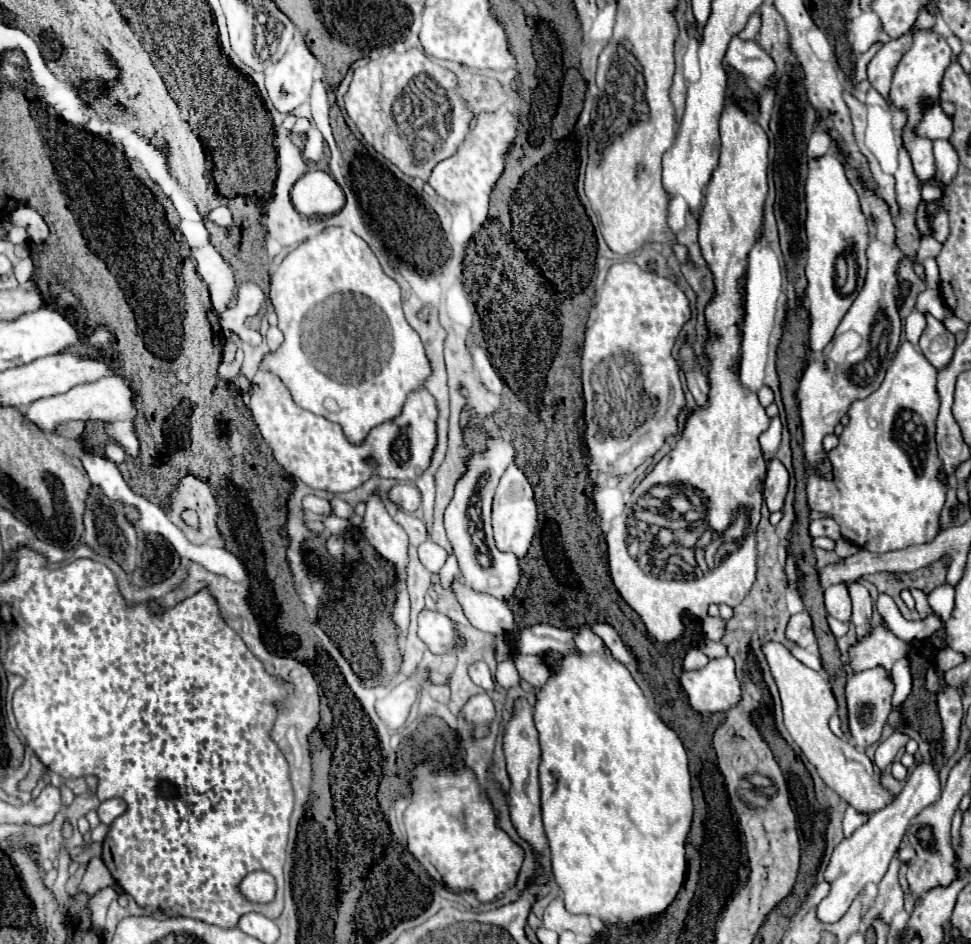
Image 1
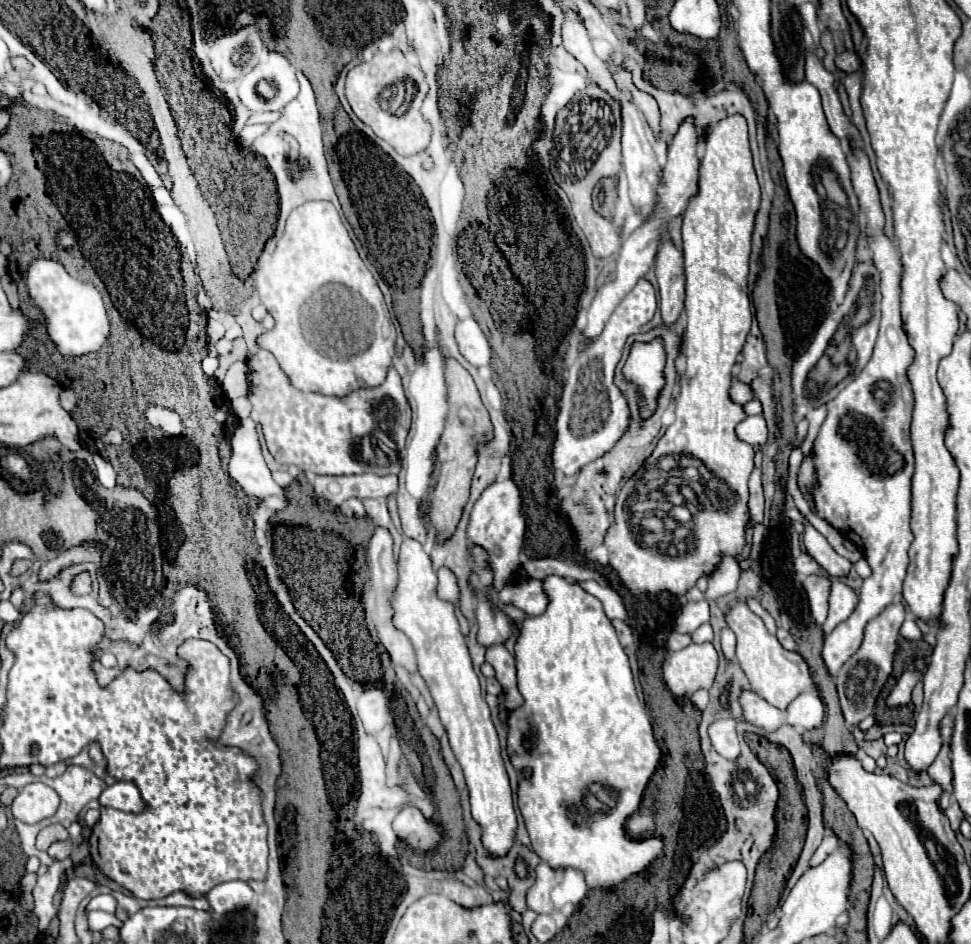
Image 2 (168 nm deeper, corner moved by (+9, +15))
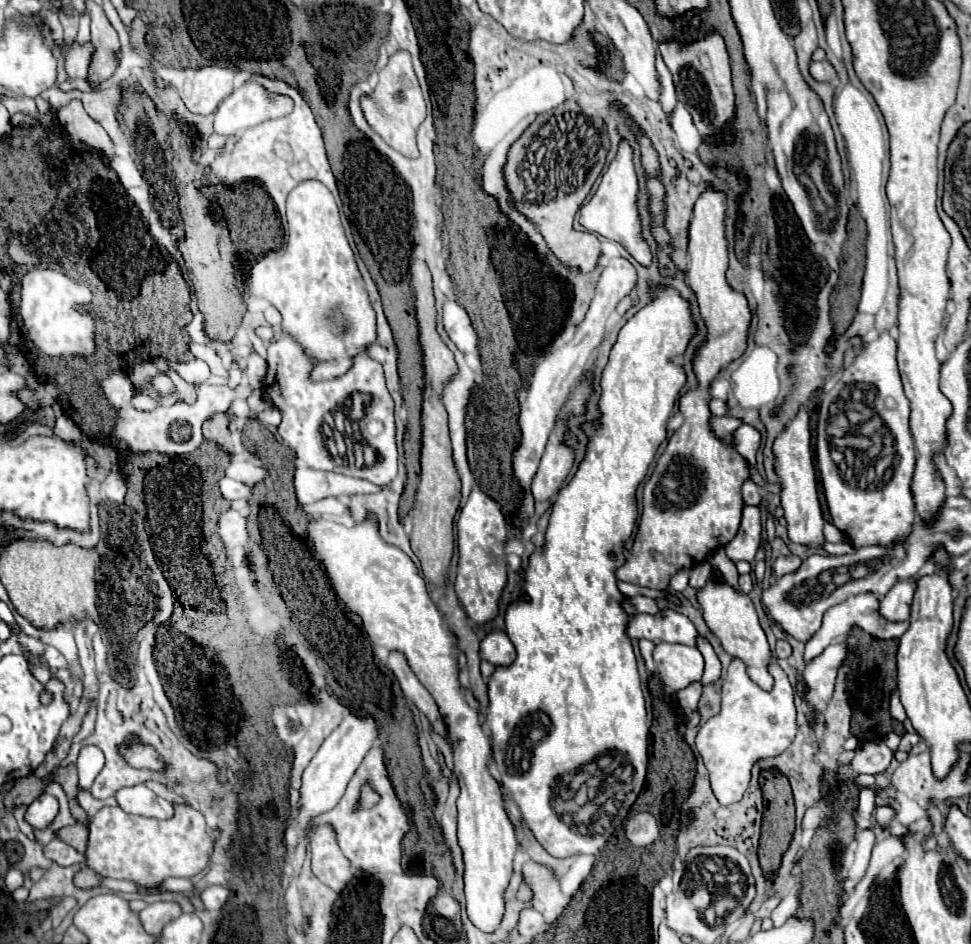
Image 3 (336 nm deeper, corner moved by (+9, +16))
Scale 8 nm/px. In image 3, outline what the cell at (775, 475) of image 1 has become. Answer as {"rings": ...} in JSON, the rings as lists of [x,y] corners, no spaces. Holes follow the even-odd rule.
{"rings":[[[745,506],[739,534],[725,546],[727,556],[733,562],[739,562],[739,560],[751,562],[757,554],[759,544],[761,544],[761,530],[763,530],[763,524],[761,524],[759,508],[757,506]]]}

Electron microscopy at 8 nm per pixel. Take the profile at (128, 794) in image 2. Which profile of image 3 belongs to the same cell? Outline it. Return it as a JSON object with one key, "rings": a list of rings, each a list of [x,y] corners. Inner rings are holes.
{"rings":[[[145,784],[121,788],[115,798],[117,798],[119,806],[129,814],[151,816],[151,818],[159,818],[159,820],[167,820],[175,814],[173,804],[169,800],[157,796],[155,792],[151,792]]]}

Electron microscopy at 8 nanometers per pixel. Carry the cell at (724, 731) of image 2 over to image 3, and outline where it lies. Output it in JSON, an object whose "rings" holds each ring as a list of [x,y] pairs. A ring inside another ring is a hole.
{"rings":[[[733,660],[721,688],[721,712],[711,716],[697,732],[695,748],[709,772],[711,790],[719,804],[739,802],[749,786],[753,766],[763,758],[783,754],[797,734],[793,688],[777,662],[767,666],[775,684],[771,692],[759,688],[747,674],[743,660]]]}

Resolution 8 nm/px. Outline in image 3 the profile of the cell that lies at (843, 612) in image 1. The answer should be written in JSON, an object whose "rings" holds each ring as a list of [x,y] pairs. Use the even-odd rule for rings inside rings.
{"rings":[[[875,594],[851,596],[845,602],[841,602],[841,604],[827,610],[827,614],[823,618],[823,626],[805,644],[805,652],[803,652],[805,664],[809,664],[815,656],[819,656],[829,644],[843,642],[847,638],[847,632],[849,632],[851,626],[859,626],[863,632],[867,632],[875,640],[899,640],[899,636],[903,636],[903,632],[907,632],[907,622],[889,622],[889,620],[883,620],[883,616],[879,616],[879,600],[877,600]]]}

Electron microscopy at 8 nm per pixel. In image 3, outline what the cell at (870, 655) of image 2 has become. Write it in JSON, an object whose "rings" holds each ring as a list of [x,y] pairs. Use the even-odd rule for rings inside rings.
{"rings":[[[919,576],[911,578],[911,582],[897,582],[889,594],[881,600],[881,614],[891,620],[891,622],[901,622],[901,620],[909,620],[909,612],[911,612],[911,600],[915,594],[915,584],[917,584]]]}

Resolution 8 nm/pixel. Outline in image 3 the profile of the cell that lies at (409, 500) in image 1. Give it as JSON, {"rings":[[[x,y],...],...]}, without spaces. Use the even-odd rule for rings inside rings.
{"rings":[[[297,468],[293,474],[293,486],[299,504],[313,504],[329,496],[337,498],[353,494],[371,494],[381,490],[379,486],[361,478],[351,478],[345,474],[323,472],[313,468]]]}

